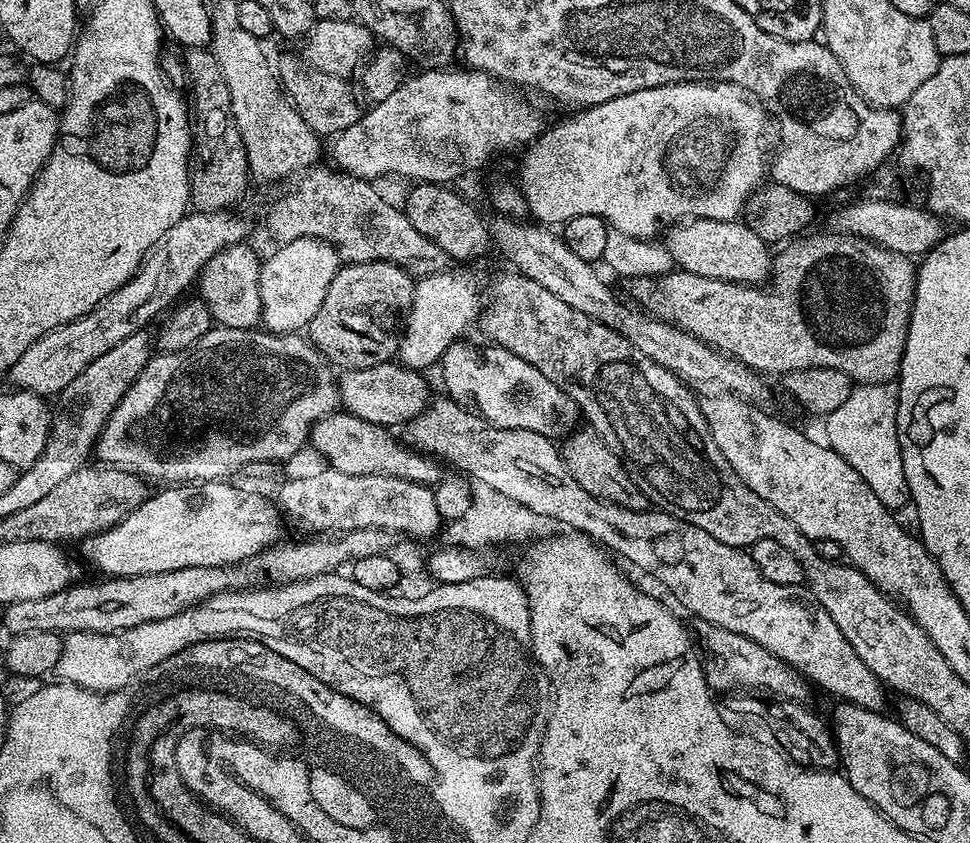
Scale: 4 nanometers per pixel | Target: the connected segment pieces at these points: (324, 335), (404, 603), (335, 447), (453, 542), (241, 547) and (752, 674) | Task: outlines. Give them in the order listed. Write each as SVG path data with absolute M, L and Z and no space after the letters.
M375 260L369 264L345 263L334 274L326 299L306 329L307 339L340 370L369 368L389 363L397 355L398 340L376 321L376 308L407 309L412 303L414 277L397 264Z
M344 574L331 576L319 576L309 580L299 580L293 584L281 584L279 586L265 587L265 592L258 590L244 590L239 594L225 594L212 596L203 604L196 604L192 608L182 610L170 618L162 618L158 622L146 622L140 626L127 628L121 632L69 632L63 637L64 645L62 654L56 663L55 675L63 683L73 684L79 688L85 688L91 692L117 692L122 686L126 686L136 679L140 673L158 666L158 662L166 662L174 654L194 646L198 642L207 640L222 640L225 638L259 638L273 648L282 658L290 658L298 666L302 666L310 674L314 674L324 684L329 684L338 692L346 696L352 696L361 702L366 702L373 712L394 730L402 740L410 742L420 749L423 756L428 759L430 766L484 766L488 768L486 788L490 792L532 792L532 788L538 783L538 757L540 743L544 737L544 728L548 724L550 711L550 681L543 668L536 663L536 657L532 654L532 635L530 634L530 610L528 609L528 595L525 594L522 585L508 576L496 576L489 574L479 577L474 581L462 582L461 584L440 584L433 587L422 598L404 598L399 594L385 594L378 604L370 600L370 606L364 602L358 604L356 598L348 598L348 579Z
M337 410L329 416L324 416L312 427L310 437L311 447L316 447L316 452L321 456L327 467L338 470L342 474L382 474L383 476L393 476L394 478L406 478L410 482L418 482L435 486L442 479L442 464L439 459L433 458L423 452L417 452L415 448L404 444L400 440L395 440L391 436L389 429L383 424L375 424L374 422L366 422L362 418L358 418L353 412L347 410Z
M473 481L471 483L471 502L462 518L447 523L444 528L443 541L451 546L485 549L490 544L512 542L527 545L532 541L545 540L548 537L559 536L562 525L556 518L546 514L536 514L526 506L522 506L498 490L491 488L486 482Z
M193 482L187 486L164 486L157 494L149 495L122 522L104 532L85 539L84 556L92 560L100 574L114 576L145 576L155 572L182 570L194 566L223 566L239 564L267 548L281 543L282 513L275 503L256 492L243 492L232 482Z
M696 620L694 626L696 626L694 636L702 653L704 682L713 693L728 694L733 690L743 690L748 694L759 694L761 697L777 700L804 702L809 699L807 697L808 688L810 689L809 681L789 664L782 662L782 658L770 654L766 646L758 646L758 642L742 634L734 634L722 626L714 626L705 620Z

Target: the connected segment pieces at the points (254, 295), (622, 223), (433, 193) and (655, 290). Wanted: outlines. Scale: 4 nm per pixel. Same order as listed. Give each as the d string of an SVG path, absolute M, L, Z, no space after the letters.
M247 243L230 244L206 262L198 277L199 299L206 302L213 321L221 328L255 329L261 323L262 296L260 294L261 257L256 257Z
M693 82L654 86L653 89L642 89L636 93L622 94L610 98L600 105L587 107L570 115L569 120L561 122L557 128L541 131L527 145L524 161L518 166L519 174L530 174L533 196L525 196L528 210L533 221L544 226L562 226L578 214L594 214L608 224L613 233L621 232L621 237L652 240L660 232L663 224L675 225L677 222L690 220L735 220L743 213L744 205L751 196L765 183L770 172L770 152L768 156L768 124L770 117L760 105L759 100L736 84Z
M417 183L416 188L402 203L402 211L406 218L410 218L410 226L418 230L434 246L438 246L456 262L468 262L464 260L476 260L484 256L490 248L490 224L480 217L480 212L468 200L463 200L453 189L439 184Z
M827 231L822 233L821 236L805 235L803 238L796 238L785 243L779 249L781 252L777 251L775 253L770 273L770 283L767 286L753 286L751 284L738 284L731 280L702 278L698 274L673 270L667 272L664 276L633 276L627 281L628 292L633 296L631 299L649 316L663 320L665 324L672 324L675 328L684 329L690 335L698 337L703 344L710 345L711 348L723 352L725 356L730 356L733 360L742 361L748 368L756 369L757 373L780 372L779 374L787 374L794 370L829 368L830 370L842 370L842 374L849 376L857 385L887 384L895 381L900 374L900 363L906 346L906 334L908 333L908 323L912 313L912 303L916 297L917 265L914 263L913 257L903 256L894 250L886 250L869 240L849 236L847 232Z

